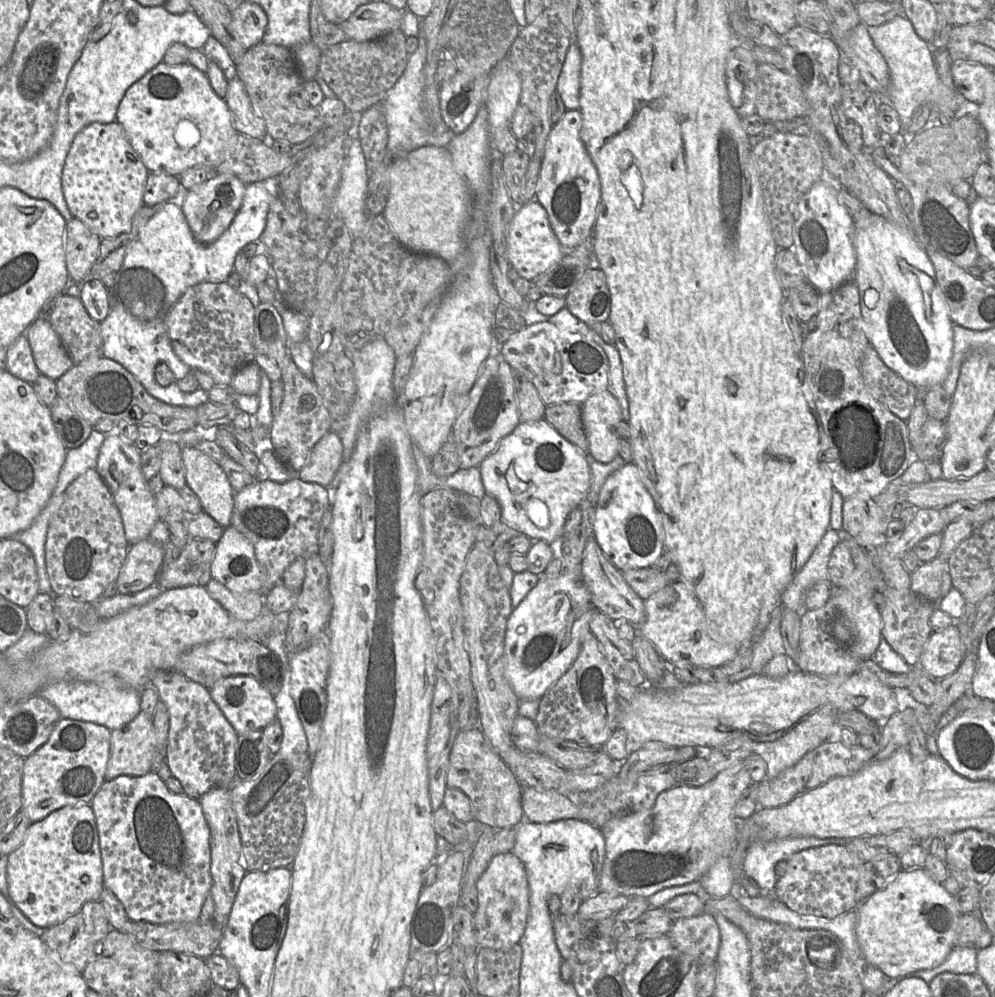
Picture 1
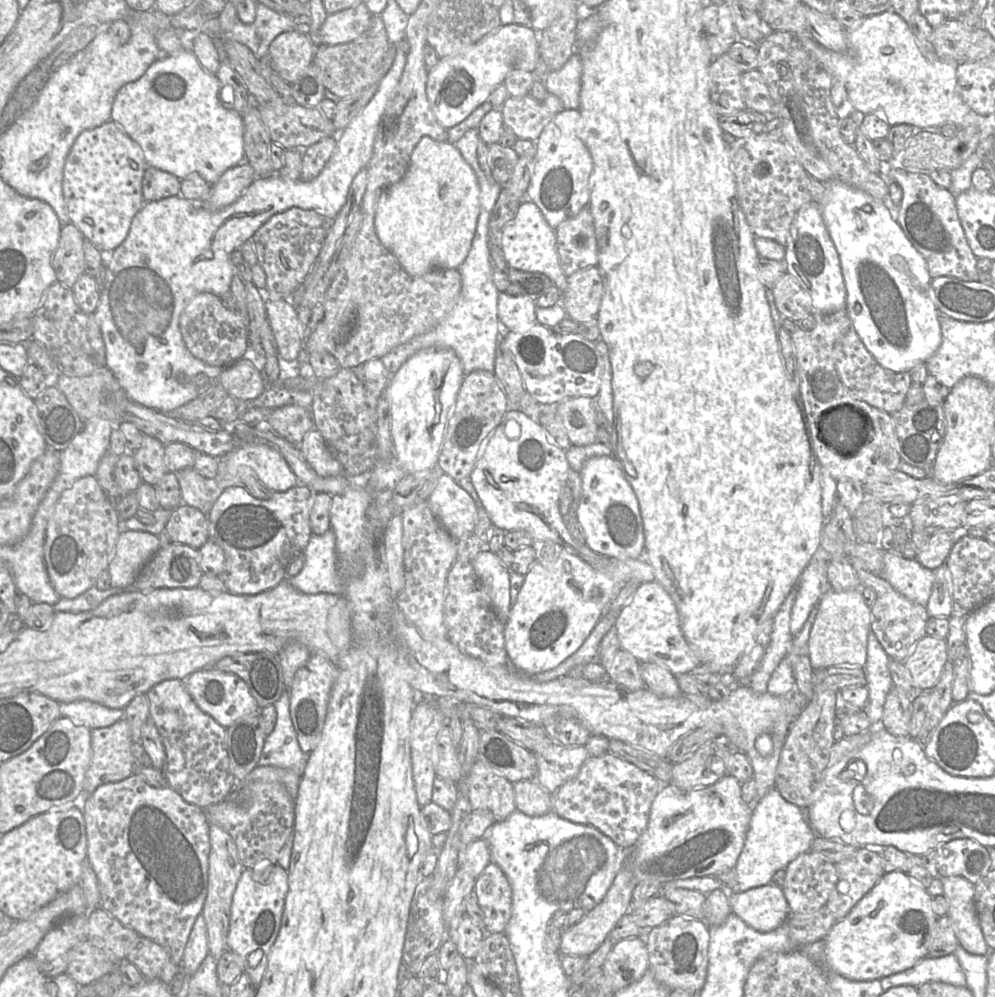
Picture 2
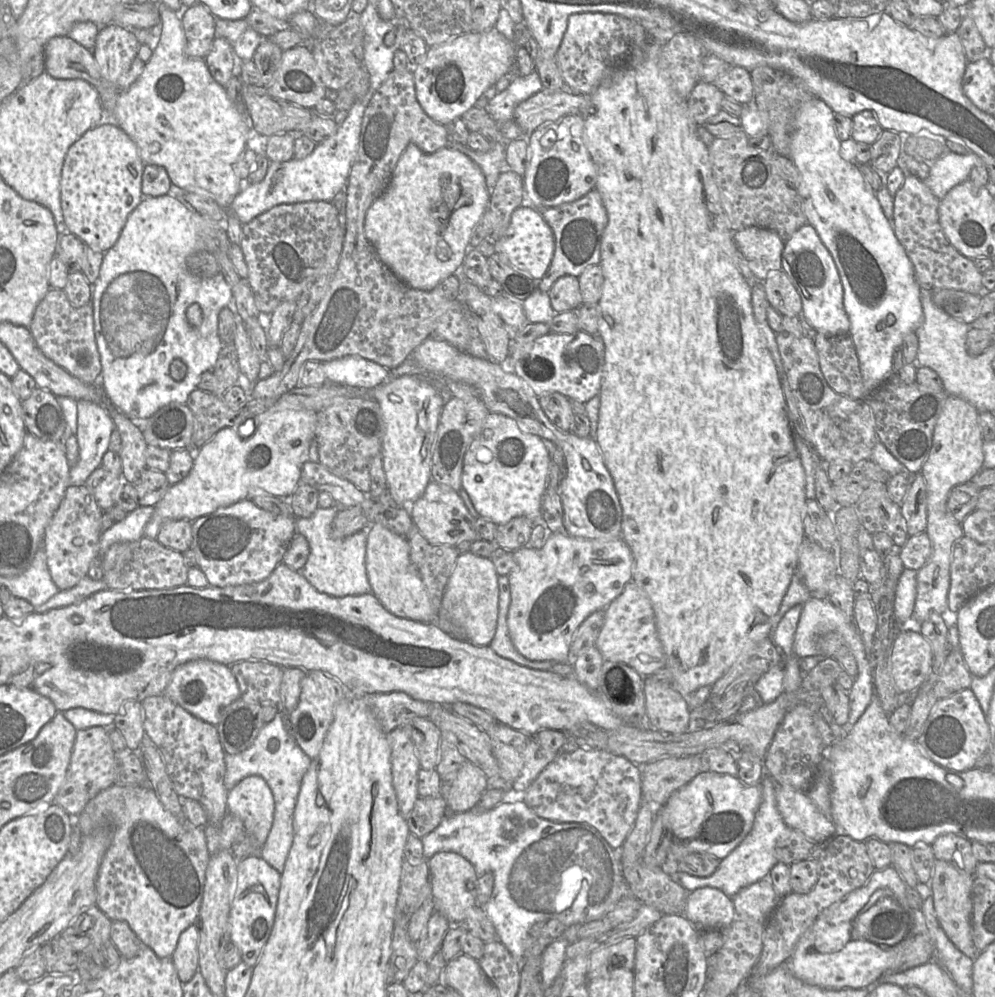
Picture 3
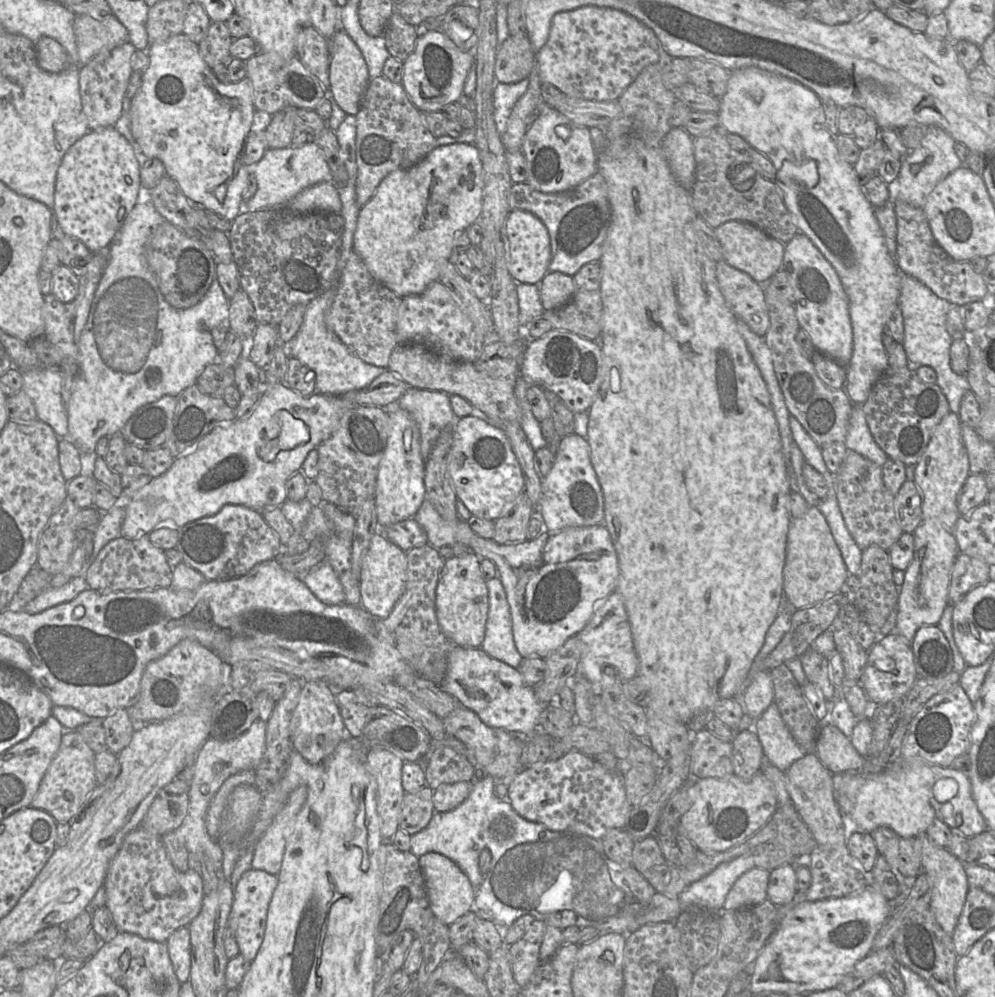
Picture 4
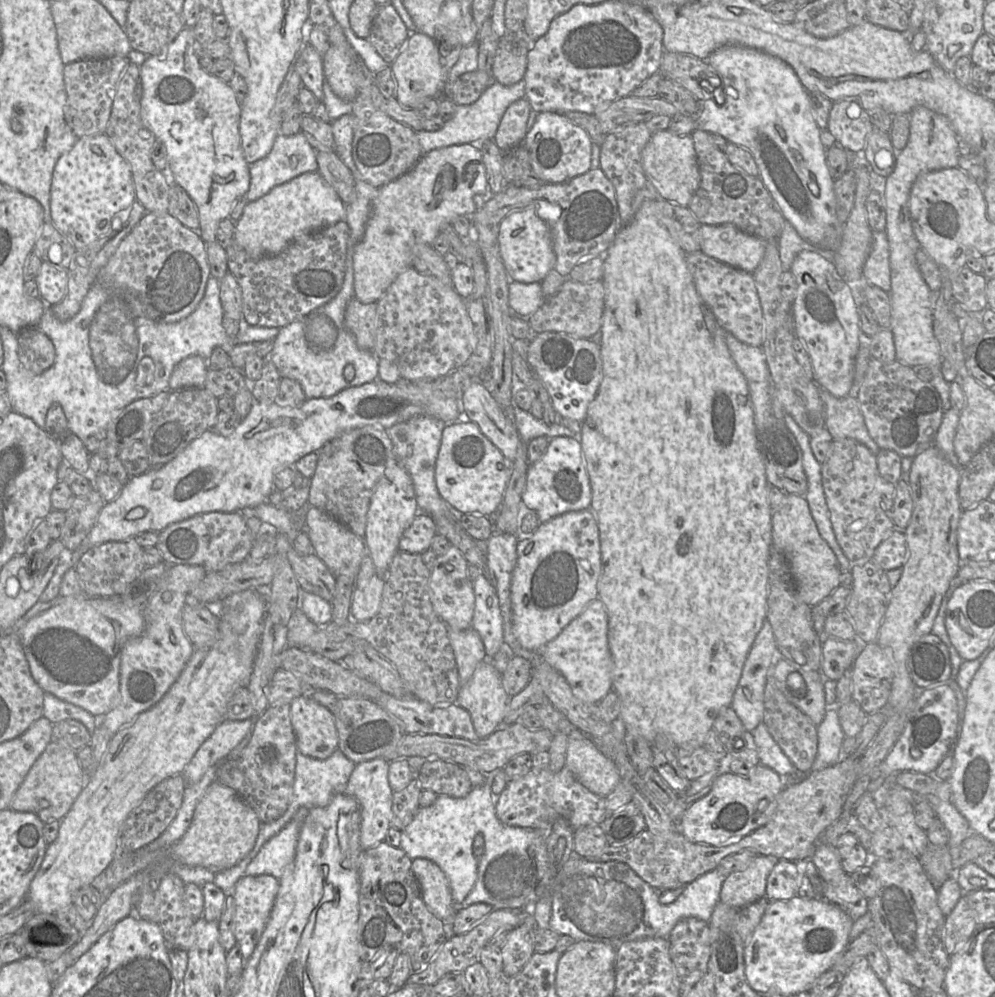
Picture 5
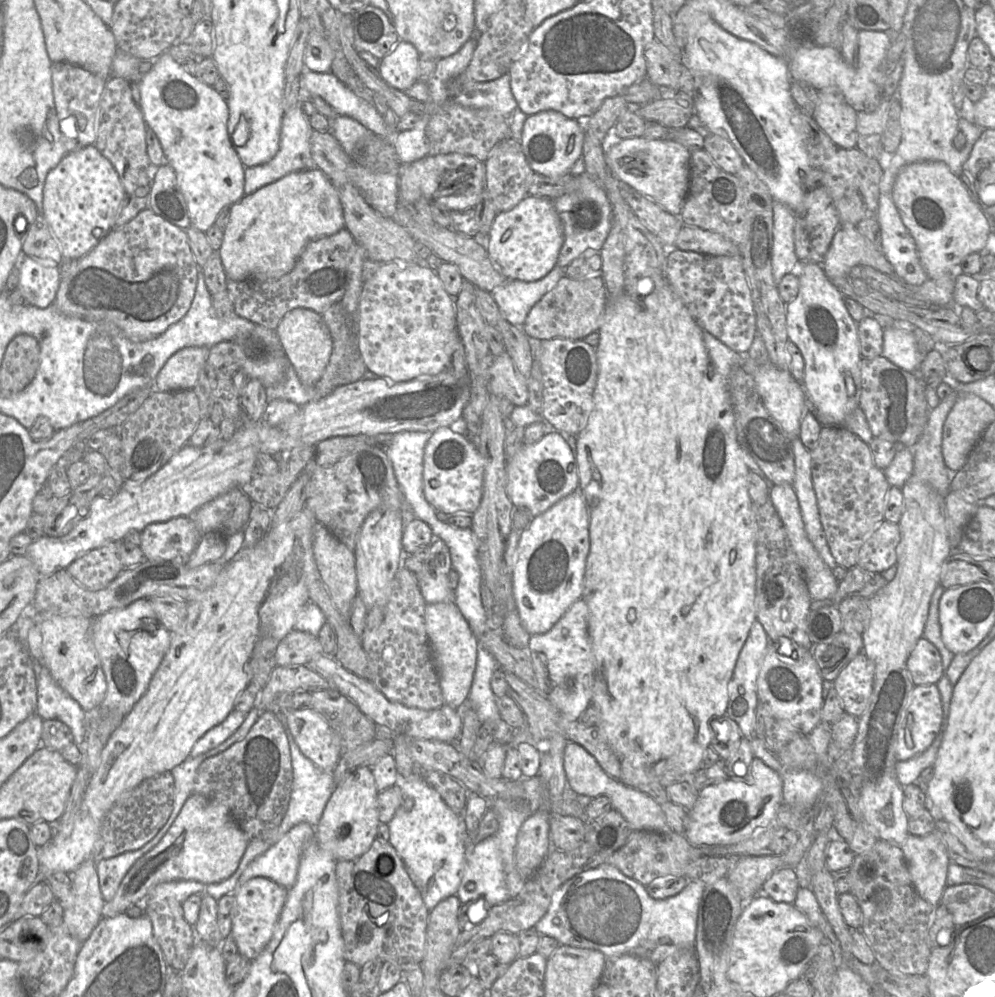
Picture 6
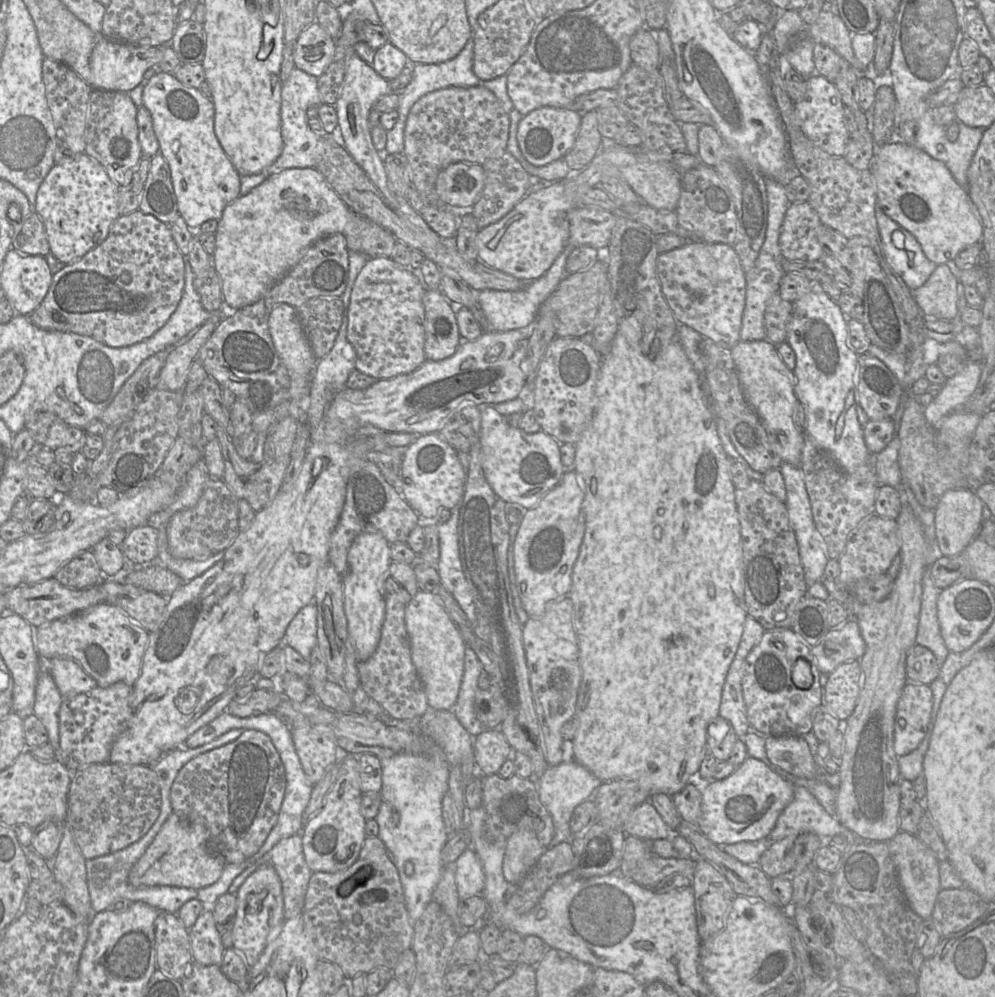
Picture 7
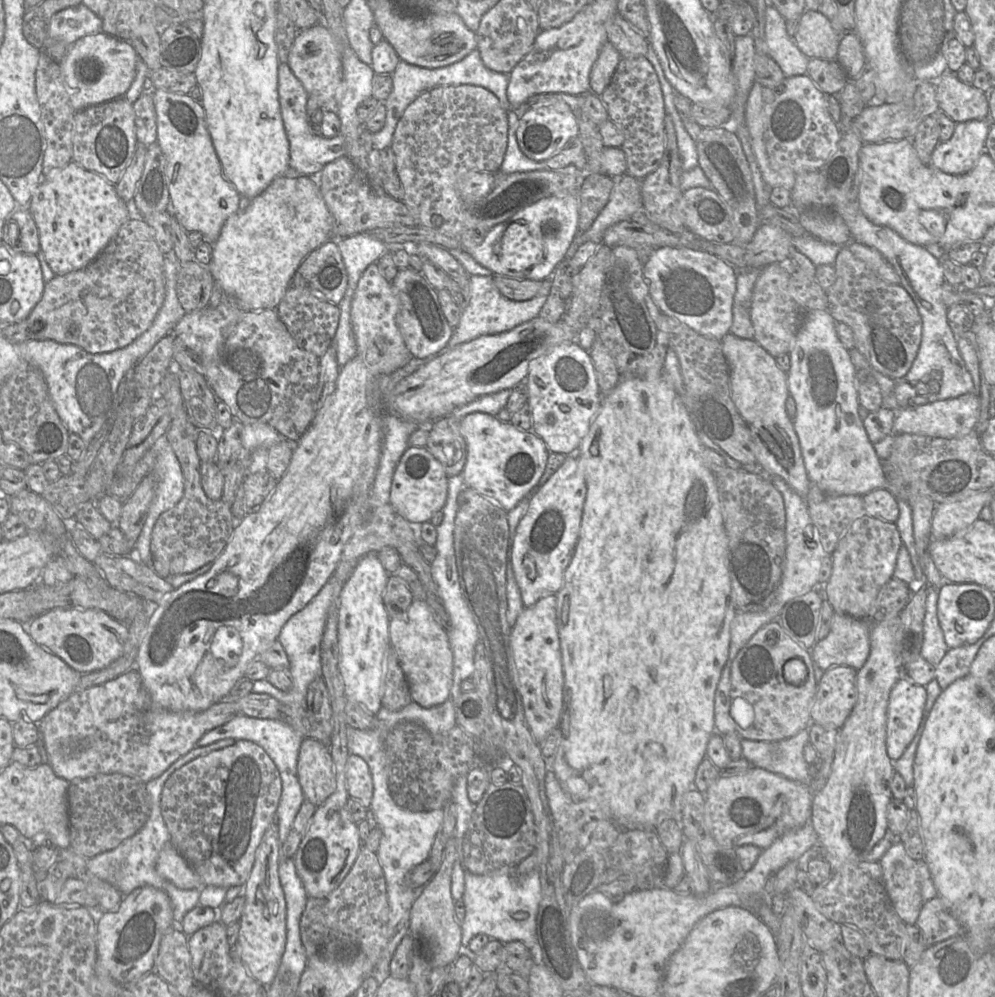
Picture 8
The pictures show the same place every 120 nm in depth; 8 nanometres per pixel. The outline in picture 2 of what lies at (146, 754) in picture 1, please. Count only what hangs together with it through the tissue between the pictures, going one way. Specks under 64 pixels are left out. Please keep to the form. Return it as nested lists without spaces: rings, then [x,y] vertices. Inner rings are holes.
[[[125,718],[114,725],[91,730],[92,756],[83,782],[83,798],[91,794],[97,787],[111,782],[127,779],[135,773],[135,759],[132,753],[132,733]]]

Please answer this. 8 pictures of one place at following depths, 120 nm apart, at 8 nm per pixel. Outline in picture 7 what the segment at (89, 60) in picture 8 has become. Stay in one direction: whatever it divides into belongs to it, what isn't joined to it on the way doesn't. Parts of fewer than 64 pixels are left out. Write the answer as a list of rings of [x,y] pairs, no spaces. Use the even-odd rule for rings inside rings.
[[[99,35],[90,56],[93,89],[128,93],[141,82],[144,73],[163,58],[163,45],[135,46]]]

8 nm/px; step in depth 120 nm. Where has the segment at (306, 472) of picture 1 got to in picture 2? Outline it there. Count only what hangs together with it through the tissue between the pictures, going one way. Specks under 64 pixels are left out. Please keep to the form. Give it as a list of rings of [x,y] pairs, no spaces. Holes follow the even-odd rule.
[[[311,429],[300,444],[300,451],[308,465],[321,477],[342,474],[340,462],[329,450],[320,432]]]

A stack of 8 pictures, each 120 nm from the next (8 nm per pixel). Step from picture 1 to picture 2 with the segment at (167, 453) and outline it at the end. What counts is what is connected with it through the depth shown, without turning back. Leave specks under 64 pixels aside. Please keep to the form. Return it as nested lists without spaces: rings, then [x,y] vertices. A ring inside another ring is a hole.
[[[143,433],[140,448],[133,453],[142,483],[156,485],[169,472],[165,461],[165,445]]]

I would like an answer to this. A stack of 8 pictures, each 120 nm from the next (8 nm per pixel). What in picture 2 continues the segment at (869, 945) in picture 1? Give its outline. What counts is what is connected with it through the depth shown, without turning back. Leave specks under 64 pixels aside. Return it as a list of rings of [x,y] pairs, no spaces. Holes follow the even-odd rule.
[[[885,872],[877,884],[865,894],[859,902],[850,910],[845,918],[839,921],[834,927],[825,935],[825,961],[824,964],[832,974],[838,974],[855,981],[880,980],[913,967],[926,957],[925,939],[935,927],[938,917],[932,909],[933,897],[927,892],[925,888],[920,886],[917,882],[912,880],[905,872]]]

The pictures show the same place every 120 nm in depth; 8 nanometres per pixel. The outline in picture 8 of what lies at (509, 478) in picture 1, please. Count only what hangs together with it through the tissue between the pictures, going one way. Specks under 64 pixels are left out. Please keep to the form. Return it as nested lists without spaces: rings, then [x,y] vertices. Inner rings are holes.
[[[409,446],[400,458],[391,484],[390,504],[394,510],[406,519],[410,524],[423,524],[430,521],[432,516],[442,511],[448,494],[448,477],[440,464],[426,447]]]

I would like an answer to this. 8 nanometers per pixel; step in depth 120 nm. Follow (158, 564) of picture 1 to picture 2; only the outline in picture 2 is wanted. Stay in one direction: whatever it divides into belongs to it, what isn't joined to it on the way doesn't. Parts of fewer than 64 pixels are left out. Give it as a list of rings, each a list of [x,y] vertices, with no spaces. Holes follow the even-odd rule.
[[[146,531],[120,533],[115,554],[107,569],[111,586],[123,588],[131,585],[161,546],[160,537]]]

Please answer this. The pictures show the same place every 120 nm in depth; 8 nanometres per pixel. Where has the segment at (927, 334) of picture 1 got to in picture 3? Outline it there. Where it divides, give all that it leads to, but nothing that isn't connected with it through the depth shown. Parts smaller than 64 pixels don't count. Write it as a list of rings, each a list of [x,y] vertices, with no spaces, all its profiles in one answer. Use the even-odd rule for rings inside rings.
[[[817,97],[802,104],[794,118],[788,157],[799,171],[799,184],[793,187],[802,199],[807,223],[816,230],[839,272],[844,292],[844,309],[850,323],[849,334],[855,345],[865,391],[872,394],[895,377],[894,352],[901,348],[904,337],[910,332],[916,332],[923,322],[922,288],[916,280],[912,262],[895,235],[892,223],[884,215],[876,192],[865,184],[859,166],[842,158],[834,115],[835,112]]]

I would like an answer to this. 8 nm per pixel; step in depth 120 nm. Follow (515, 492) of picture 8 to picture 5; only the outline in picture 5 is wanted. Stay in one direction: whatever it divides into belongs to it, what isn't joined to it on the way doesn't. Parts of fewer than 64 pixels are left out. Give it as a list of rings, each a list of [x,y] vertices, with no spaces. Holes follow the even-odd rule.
[[[567,436],[549,439],[545,454],[528,467],[523,507],[533,510],[544,523],[565,512],[588,509],[591,502],[592,486],[581,443]]]

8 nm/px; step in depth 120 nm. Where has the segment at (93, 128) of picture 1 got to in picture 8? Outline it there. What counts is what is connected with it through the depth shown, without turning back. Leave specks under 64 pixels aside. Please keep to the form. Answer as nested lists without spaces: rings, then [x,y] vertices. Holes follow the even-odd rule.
[[[74,161],[42,178],[29,202],[39,232],[40,250],[55,275],[89,265],[130,218],[132,208],[117,194],[115,185]]]

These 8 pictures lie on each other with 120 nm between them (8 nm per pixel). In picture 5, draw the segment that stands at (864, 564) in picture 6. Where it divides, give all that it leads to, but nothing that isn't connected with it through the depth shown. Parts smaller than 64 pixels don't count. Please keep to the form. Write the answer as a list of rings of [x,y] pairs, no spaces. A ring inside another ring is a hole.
[[[894,528],[875,549],[870,561],[885,571],[902,568],[907,556],[907,542],[904,531]]]

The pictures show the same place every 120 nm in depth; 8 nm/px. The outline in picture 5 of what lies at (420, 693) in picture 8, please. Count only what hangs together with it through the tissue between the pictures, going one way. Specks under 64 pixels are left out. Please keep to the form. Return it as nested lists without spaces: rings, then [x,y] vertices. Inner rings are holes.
[[[448,628],[448,633],[461,686],[471,678],[477,665],[486,659],[485,648],[474,629],[459,631]]]

